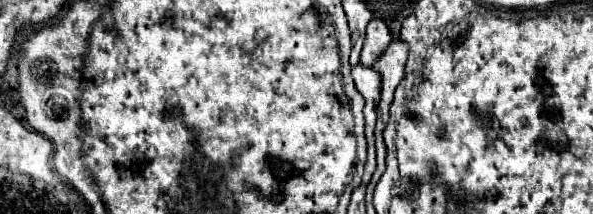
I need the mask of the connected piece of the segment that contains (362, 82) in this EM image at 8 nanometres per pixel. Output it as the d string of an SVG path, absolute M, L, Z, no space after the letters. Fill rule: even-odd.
M361 65L353 67L353 79L357 91L365 97L365 135L367 135L367 163L365 163L365 175L363 175L363 185L369 183L373 171L375 171L375 121L377 121L377 103L381 95L381 85L379 85L379 75L373 69L365 69Z

